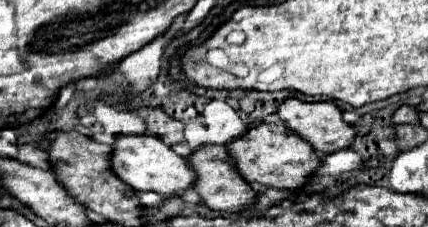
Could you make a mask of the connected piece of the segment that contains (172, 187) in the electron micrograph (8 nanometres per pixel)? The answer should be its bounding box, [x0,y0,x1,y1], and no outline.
[112,135,196,197]

